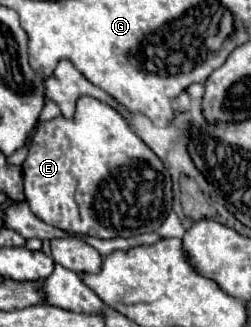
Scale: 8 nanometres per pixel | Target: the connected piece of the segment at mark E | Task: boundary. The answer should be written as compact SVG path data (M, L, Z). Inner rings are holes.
M91 96L77 100L73 118L53 118L39 126L27 160L23 162L25 198L31 212L43 222L69 234L95 238L129 238L131 234L157 232L173 208L173 184L169 170L155 152L129 128L127 120L109 104Z

